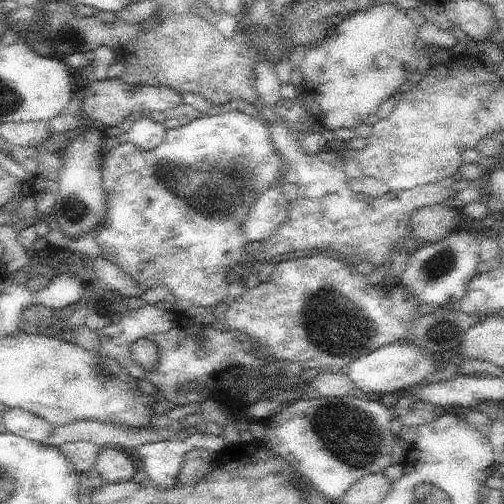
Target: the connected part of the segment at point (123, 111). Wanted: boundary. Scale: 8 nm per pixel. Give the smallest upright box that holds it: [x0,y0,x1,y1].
[80,78,182,129]

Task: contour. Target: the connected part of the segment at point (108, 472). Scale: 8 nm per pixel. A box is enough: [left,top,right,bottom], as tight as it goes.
[95,447,137,483]

